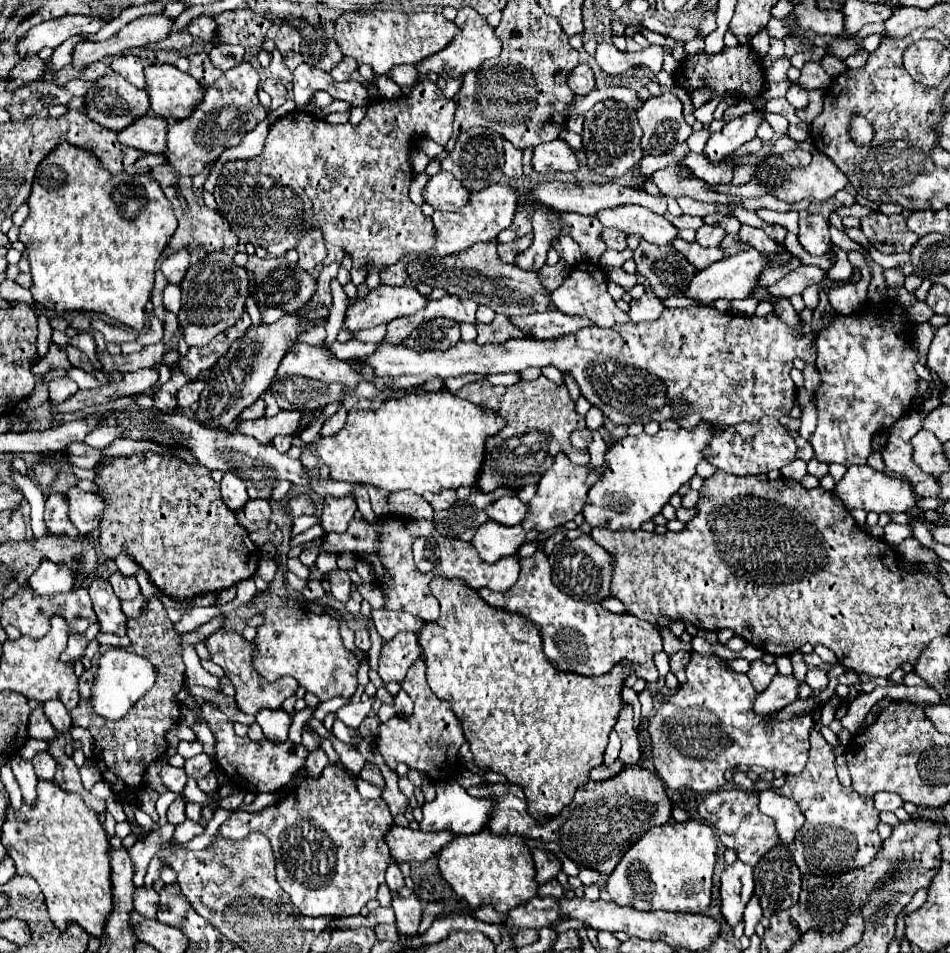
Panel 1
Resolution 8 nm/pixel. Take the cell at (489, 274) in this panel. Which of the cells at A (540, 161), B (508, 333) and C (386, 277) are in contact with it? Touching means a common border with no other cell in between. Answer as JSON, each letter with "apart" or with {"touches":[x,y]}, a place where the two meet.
{"A":"apart","B":{"touches":[504,314]},"C":{"touches":[411,262]}}

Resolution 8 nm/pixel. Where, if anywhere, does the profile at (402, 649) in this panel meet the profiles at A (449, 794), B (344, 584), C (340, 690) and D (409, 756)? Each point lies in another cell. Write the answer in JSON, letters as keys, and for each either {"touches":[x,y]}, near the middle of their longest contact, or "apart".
{"A":"apart","B":"apart","C":"apart","D":{"touches":[408,668]}}

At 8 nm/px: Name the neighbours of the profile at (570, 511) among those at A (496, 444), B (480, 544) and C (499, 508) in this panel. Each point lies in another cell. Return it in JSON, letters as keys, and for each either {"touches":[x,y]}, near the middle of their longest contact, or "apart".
{"A":{"touches":[553,462]},"B":{"touches":[530,528]},"C":{"touches":[526,513]}}

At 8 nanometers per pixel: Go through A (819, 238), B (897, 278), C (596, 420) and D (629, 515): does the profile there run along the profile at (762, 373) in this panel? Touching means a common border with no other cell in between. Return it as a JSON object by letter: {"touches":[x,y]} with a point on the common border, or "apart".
{"A":"apart","B":"apart","C":{"touches":[600,409]},"D":{"touches":[699,422]}}

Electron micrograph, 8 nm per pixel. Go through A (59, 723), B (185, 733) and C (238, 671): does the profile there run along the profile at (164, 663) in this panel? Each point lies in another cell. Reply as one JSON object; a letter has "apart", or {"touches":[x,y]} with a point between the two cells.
{"A":{"touches":[71,718]},"B":{"touches":[168,731]},"C":"apart"}

